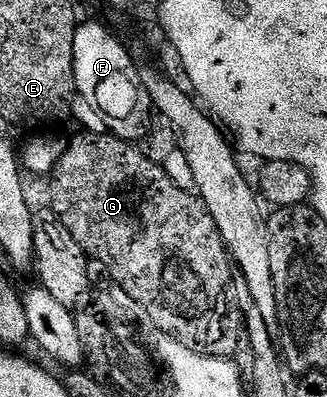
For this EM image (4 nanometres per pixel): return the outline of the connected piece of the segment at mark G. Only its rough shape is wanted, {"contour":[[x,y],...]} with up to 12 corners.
{"contour":[[110,132],[69,139],[58,221],[184,348],[244,333],[197,193]]}

